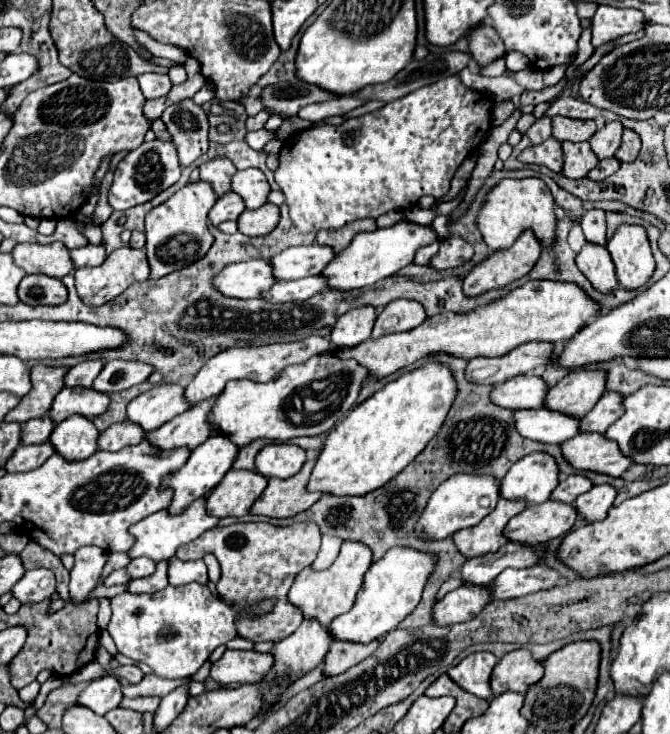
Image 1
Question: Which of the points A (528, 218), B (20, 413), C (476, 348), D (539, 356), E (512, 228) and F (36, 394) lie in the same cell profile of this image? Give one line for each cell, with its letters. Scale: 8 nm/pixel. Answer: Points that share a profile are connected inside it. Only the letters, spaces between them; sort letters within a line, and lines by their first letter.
A E
B F
C
D

